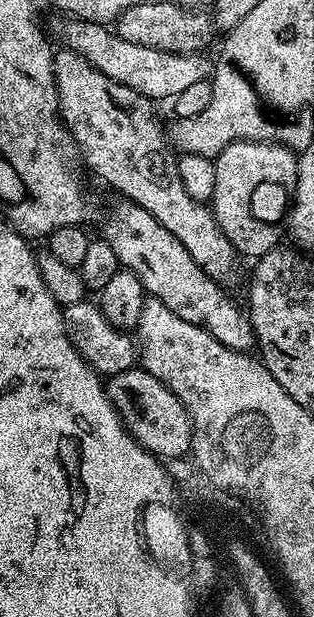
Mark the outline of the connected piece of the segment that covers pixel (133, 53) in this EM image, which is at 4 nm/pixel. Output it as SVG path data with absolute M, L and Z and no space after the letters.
M78 20L64 22L67 23L63 26L62 45L66 49L82 54L83 59L106 78L117 80L117 84L125 84L146 98L174 100L181 92L185 92L185 88L208 81L213 73L212 59L210 57L207 59L206 53L161 52L157 48L145 48L145 44L133 44L130 40L125 40L118 32L102 22Z

